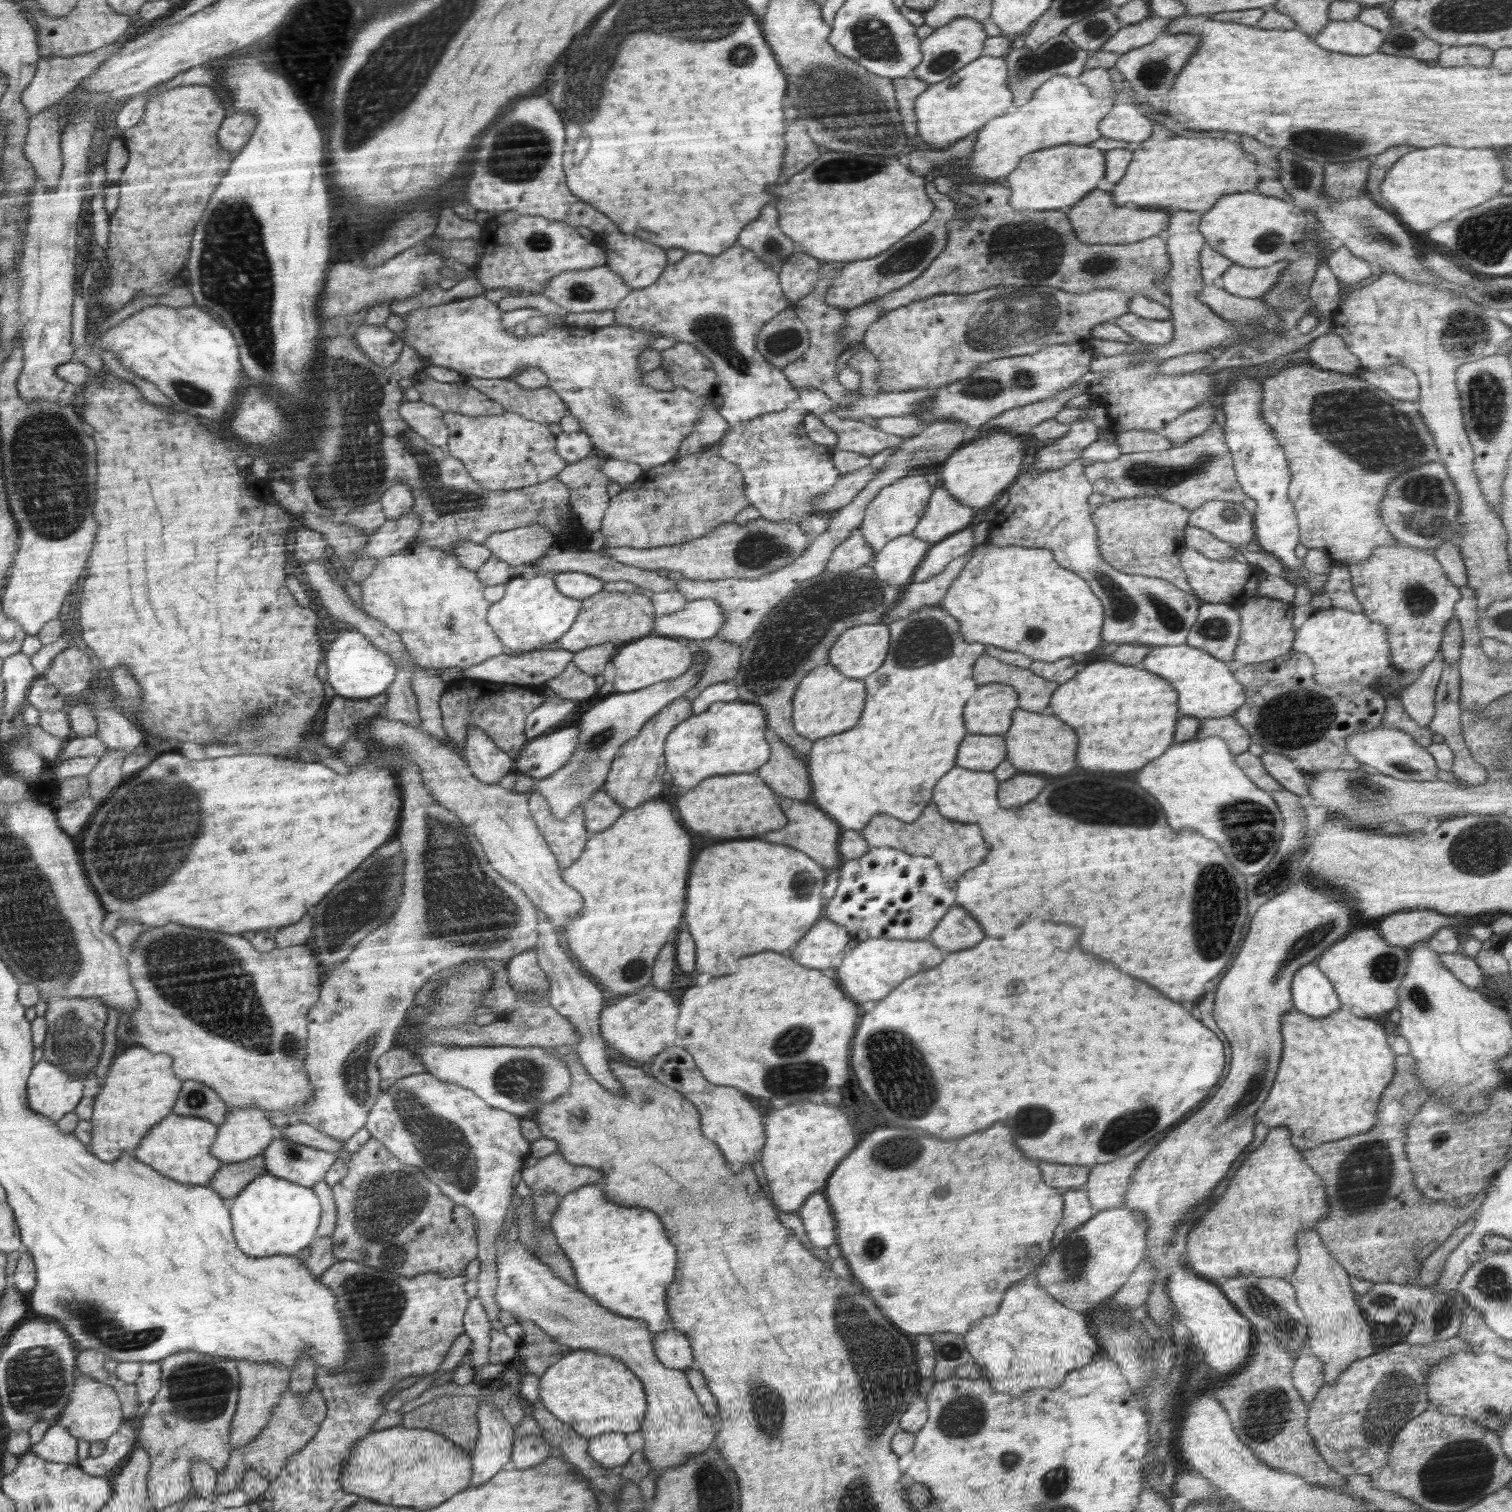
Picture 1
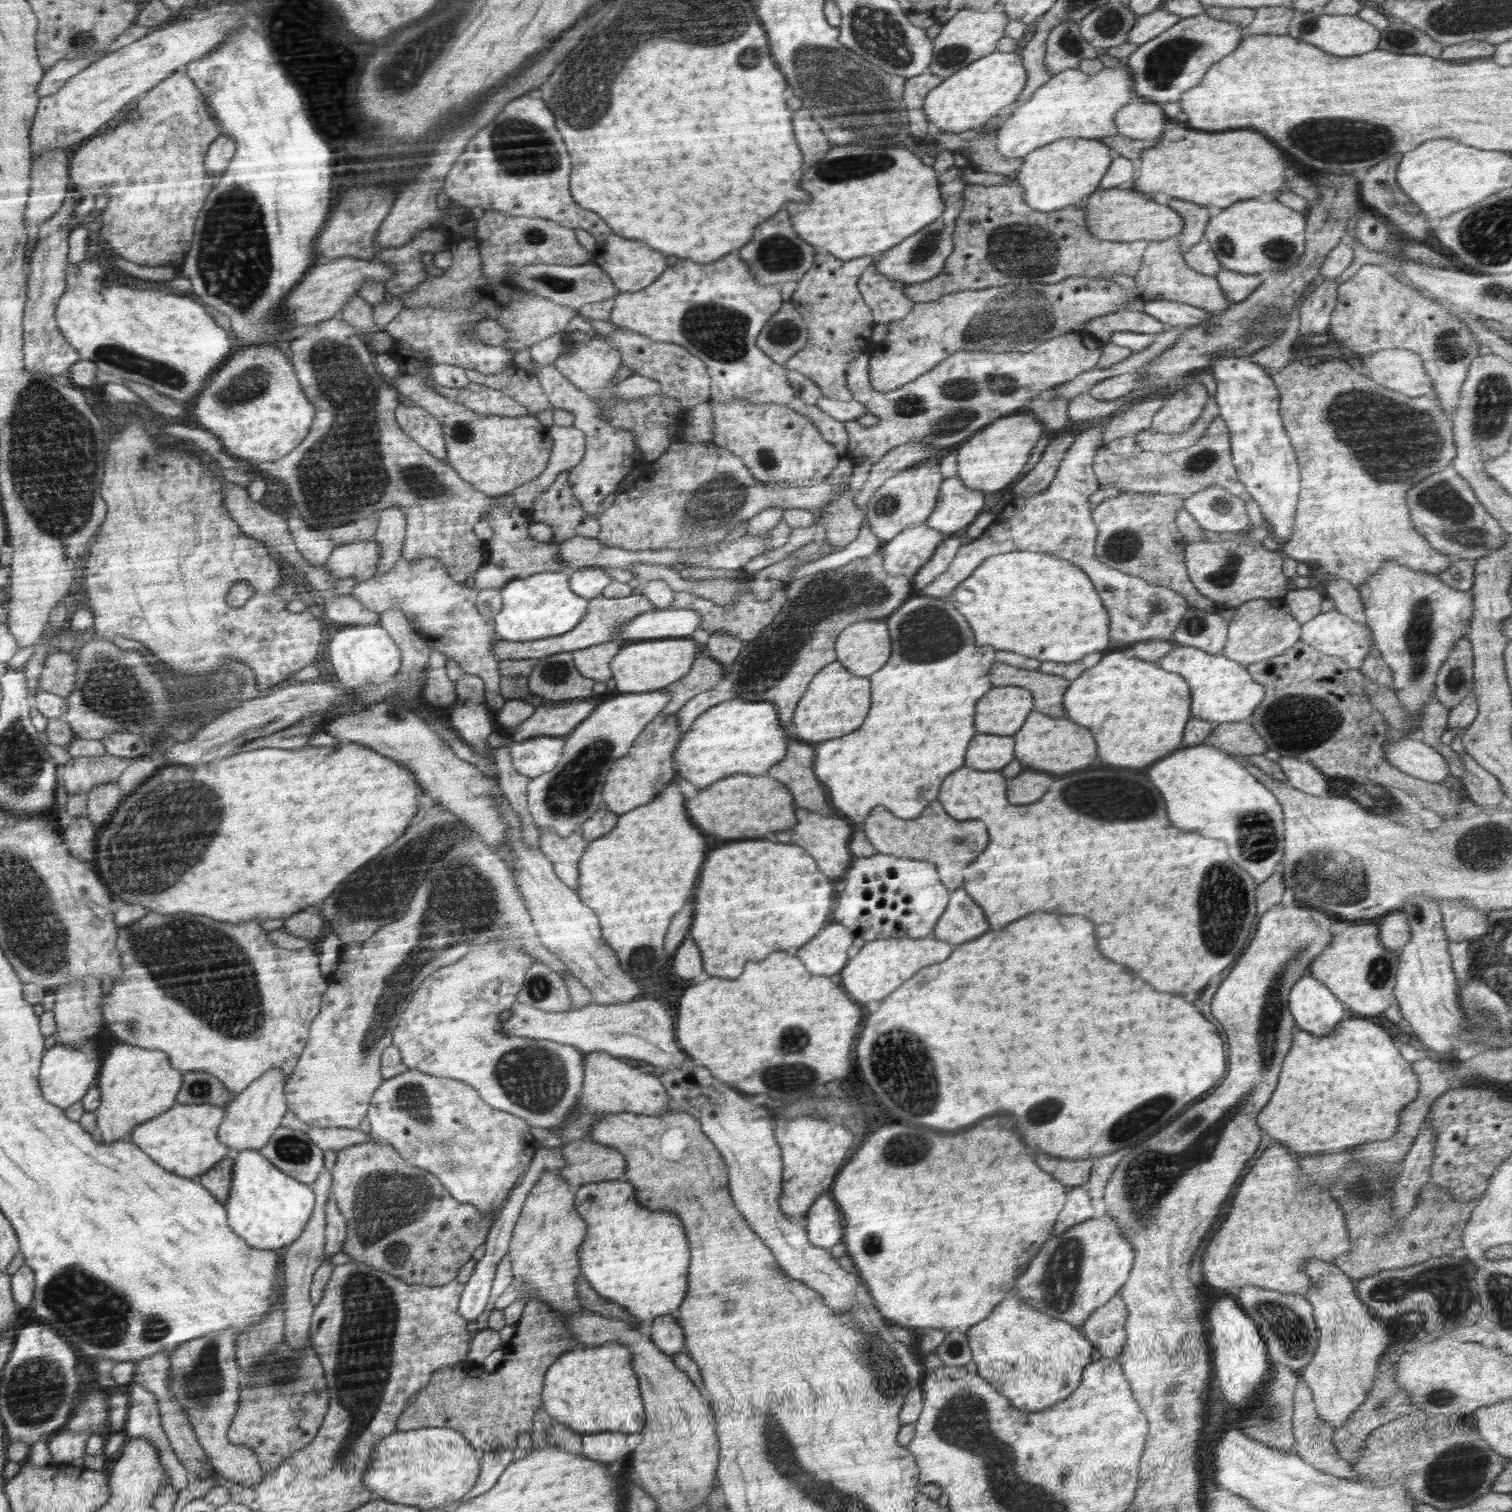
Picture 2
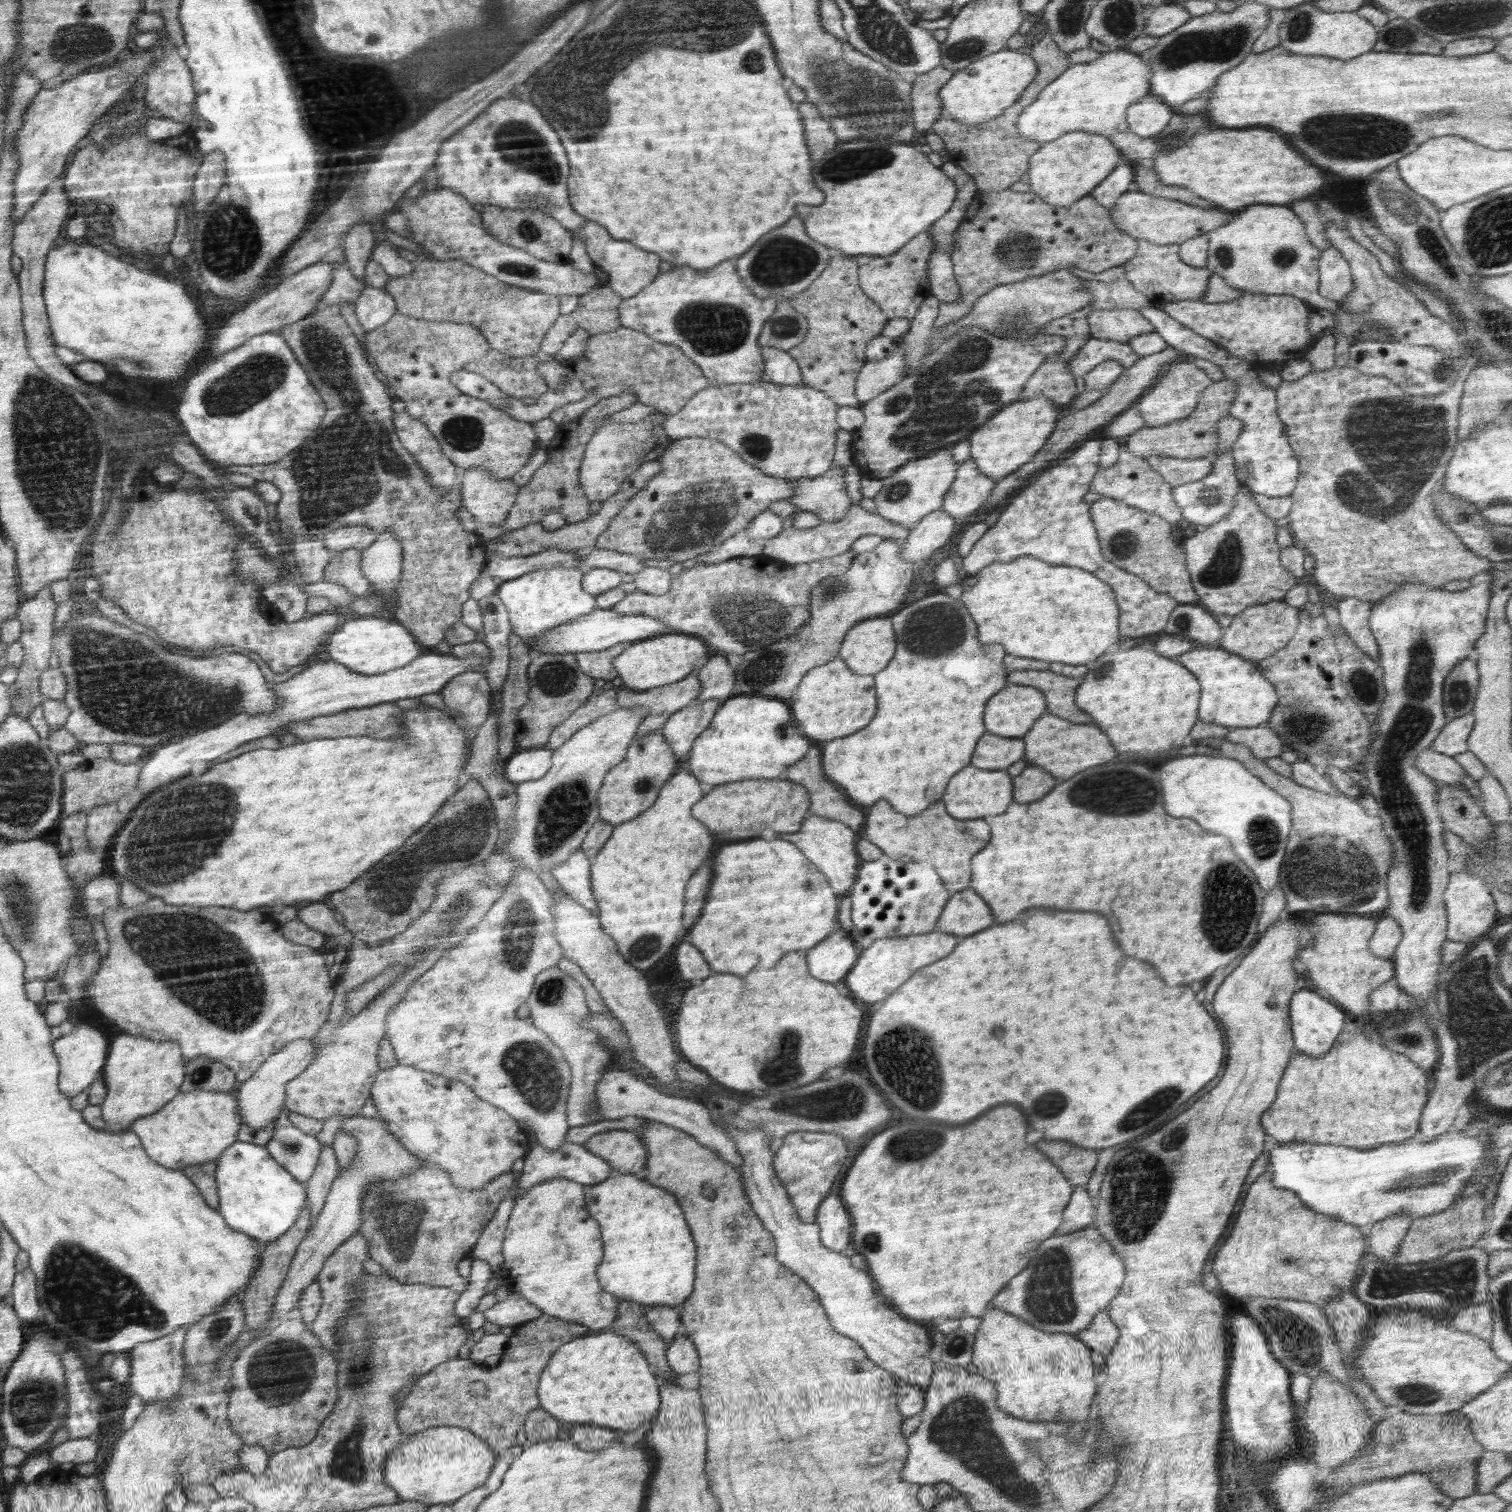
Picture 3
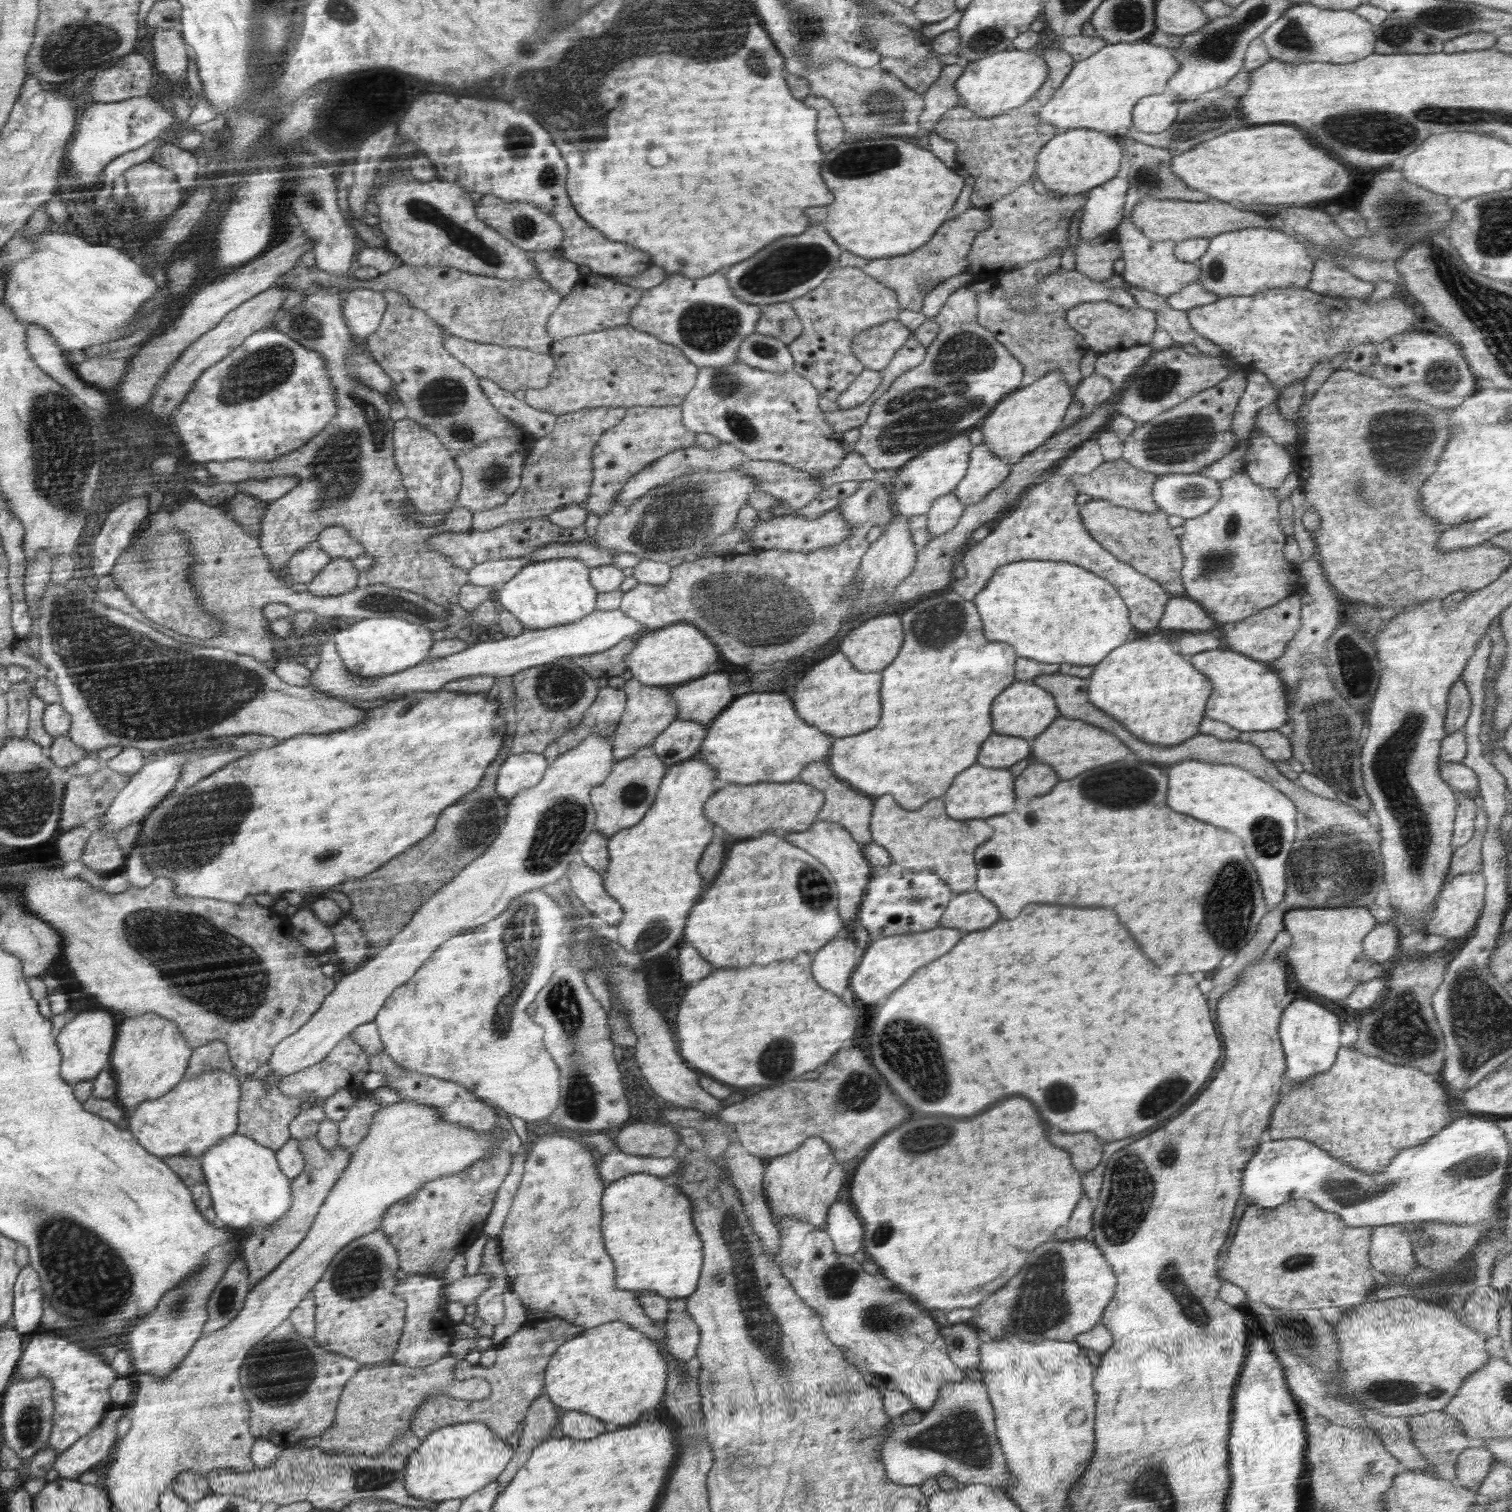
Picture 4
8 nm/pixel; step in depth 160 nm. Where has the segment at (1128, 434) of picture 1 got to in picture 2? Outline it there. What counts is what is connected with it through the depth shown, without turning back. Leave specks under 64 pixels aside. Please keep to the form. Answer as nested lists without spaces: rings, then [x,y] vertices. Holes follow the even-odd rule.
[[[1207,398],[1202,414],[1196,419],[1190,430],[1182,434],[1166,434],[1154,430],[1152,427],[1134,434],[1142,451],[1154,451],[1161,455],[1187,449],[1198,440],[1210,426],[1215,416],[1219,415],[1216,400]]]

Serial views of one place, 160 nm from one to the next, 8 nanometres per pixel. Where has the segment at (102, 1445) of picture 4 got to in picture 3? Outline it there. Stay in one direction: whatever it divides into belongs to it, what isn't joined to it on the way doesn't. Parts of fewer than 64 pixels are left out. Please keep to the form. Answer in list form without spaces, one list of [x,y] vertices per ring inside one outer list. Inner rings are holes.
[[[86,1438],[68,1439],[66,1442],[55,1446],[48,1451],[53,1466],[58,1468],[60,1464],[80,1464],[90,1462],[98,1454],[98,1444]]]

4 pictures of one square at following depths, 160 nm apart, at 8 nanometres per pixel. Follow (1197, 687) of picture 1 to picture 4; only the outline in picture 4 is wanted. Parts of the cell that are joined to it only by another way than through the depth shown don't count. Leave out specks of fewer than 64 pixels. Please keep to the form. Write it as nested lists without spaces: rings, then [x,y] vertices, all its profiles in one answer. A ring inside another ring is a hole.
[[[1226,648],[1202,651],[1189,656],[1188,660],[1212,683],[1213,692],[1204,712],[1206,718],[1220,720],[1239,732],[1248,733],[1278,730],[1288,722],[1290,704],[1283,680],[1268,664]]]

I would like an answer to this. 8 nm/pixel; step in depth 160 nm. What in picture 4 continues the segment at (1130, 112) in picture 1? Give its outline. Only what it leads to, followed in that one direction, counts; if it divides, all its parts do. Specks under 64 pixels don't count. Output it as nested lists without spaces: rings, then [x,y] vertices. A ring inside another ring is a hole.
[[[1169,91],[1145,96],[1132,108],[1132,126],[1147,134],[1164,132],[1175,122],[1180,105],[1181,102]]]

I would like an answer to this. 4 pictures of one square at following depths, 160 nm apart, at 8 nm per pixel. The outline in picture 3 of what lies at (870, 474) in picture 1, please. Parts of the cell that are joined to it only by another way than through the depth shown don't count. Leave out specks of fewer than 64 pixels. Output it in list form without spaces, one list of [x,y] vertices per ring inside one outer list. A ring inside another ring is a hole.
[[[688,437],[684,439],[677,440],[662,454],[662,456],[657,458],[660,463],[661,471],[655,476],[650,478],[646,482],[645,487],[641,491],[638,491],[628,502],[623,506],[622,510],[612,517],[608,528],[595,540],[595,546],[598,548],[606,550],[620,551],[626,554],[633,554],[639,556],[641,560],[648,558],[658,558],[673,560],[675,562],[682,563],[685,560],[696,558],[702,554],[706,554],[714,546],[722,544],[727,539],[734,537],[739,532],[742,532],[747,528],[749,522],[752,521],[760,513],[767,512],[767,508],[773,504],[773,502],[780,500],[787,500],[795,494],[795,488],[793,484],[787,479],[776,478],[774,476],[768,476],[764,474],[759,467],[752,466],[748,463],[741,455],[739,455],[735,450],[732,450],[727,444],[720,442],[719,440],[714,440],[711,438],[698,438],[698,437]]]

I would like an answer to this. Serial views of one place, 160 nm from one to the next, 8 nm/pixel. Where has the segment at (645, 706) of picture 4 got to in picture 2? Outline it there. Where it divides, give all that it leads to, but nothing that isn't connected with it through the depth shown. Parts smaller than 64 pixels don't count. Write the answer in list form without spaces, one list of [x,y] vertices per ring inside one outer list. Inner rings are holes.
[[[701,655],[700,660],[695,662],[686,677],[663,688],[663,691],[671,694],[671,700],[662,710],[662,714],[676,715],[691,698],[715,689],[726,677],[726,673],[720,663],[714,662],[706,655]]]

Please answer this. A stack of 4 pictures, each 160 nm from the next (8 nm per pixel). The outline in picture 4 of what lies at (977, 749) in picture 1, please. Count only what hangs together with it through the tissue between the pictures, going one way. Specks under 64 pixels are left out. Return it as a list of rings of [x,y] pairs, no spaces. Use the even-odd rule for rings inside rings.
[[[994,734],[982,744],[976,762],[988,768],[1008,768],[1030,754],[1031,744],[1026,740]]]

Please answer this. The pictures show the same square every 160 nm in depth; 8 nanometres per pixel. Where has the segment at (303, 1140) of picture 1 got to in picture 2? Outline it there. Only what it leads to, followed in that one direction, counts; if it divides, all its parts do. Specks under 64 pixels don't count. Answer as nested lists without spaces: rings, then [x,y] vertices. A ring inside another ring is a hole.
[[[312,1127],[305,1132],[306,1135],[323,1152],[328,1150],[338,1151],[352,1147],[353,1145],[366,1144],[366,1142],[376,1142],[377,1136],[366,1134],[359,1128],[330,1127],[320,1128]]]

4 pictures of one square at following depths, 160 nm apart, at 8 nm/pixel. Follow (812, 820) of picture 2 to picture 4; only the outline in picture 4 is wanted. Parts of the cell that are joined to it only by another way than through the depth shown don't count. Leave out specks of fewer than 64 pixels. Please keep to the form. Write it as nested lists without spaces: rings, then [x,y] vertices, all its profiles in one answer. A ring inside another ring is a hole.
[[[816,820],[811,828],[800,834],[788,834],[788,842],[796,842],[796,846],[804,846],[808,854],[815,855],[820,862],[827,866],[835,877],[839,896],[839,915],[845,927],[852,926],[857,920],[860,903],[865,895],[866,885],[871,880],[874,867],[868,862],[863,847],[858,844],[851,834],[837,822]],[[816,824],[816,826],[814,826]]]

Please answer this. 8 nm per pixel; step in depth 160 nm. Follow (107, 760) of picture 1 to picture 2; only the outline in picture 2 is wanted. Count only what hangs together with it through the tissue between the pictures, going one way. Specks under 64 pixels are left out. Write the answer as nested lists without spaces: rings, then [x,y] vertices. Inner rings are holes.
[[[117,782],[91,788],[87,795],[87,814],[94,828],[102,828],[124,799]]]

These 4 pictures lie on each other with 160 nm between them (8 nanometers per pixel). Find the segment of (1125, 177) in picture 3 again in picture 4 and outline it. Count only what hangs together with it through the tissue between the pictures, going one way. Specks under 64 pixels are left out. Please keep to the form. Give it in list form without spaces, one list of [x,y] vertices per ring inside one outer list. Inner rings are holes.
[[[1116,176],[1101,186],[1094,187],[1086,193],[1086,202],[1083,209],[1083,216],[1080,222],[1080,241],[1091,241],[1100,235],[1114,230],[1123,218],[1125,207],[1126,191],[1128,191],[1126,179]]]

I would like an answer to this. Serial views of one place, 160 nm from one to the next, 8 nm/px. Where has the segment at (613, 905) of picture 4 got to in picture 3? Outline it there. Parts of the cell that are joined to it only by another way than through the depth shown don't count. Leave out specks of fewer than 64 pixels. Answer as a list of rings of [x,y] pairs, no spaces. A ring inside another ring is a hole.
[[[582,848],[576,849],[563,864],[556,865],[551,873],[576,902],[596,914],[598,908],[590,884],[591,861]]]

